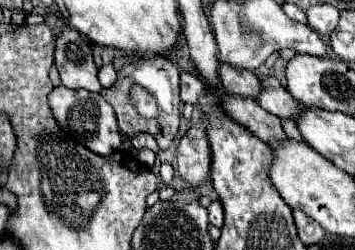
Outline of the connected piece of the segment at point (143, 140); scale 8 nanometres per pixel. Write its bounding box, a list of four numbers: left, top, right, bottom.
[130,133,158,151]

